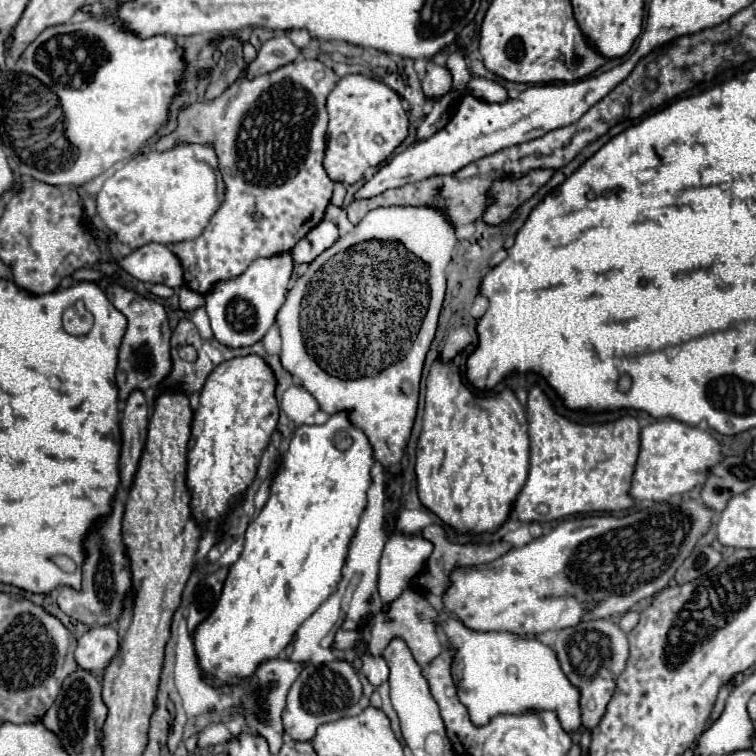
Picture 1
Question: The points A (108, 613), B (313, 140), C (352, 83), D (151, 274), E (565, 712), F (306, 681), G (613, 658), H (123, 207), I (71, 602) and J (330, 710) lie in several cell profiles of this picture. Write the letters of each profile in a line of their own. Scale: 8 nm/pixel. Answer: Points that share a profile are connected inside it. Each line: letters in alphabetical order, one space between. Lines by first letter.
A I
B
C
D
E
F J
G
H

